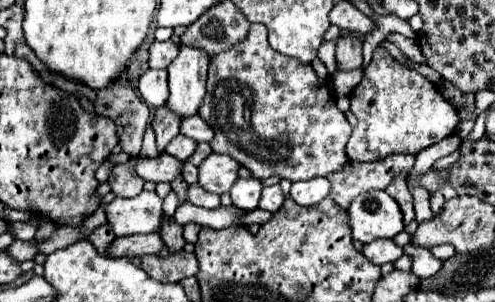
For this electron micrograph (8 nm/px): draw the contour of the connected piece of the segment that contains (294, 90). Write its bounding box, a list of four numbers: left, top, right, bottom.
[198,23,352,181]

